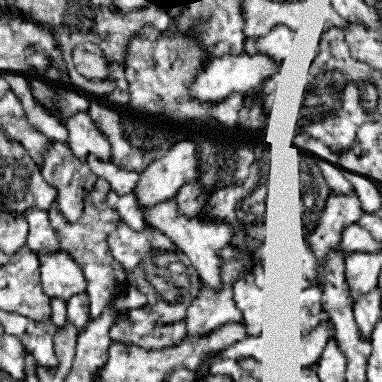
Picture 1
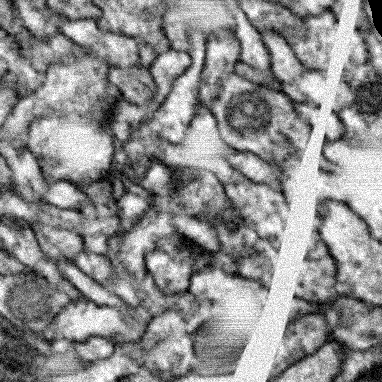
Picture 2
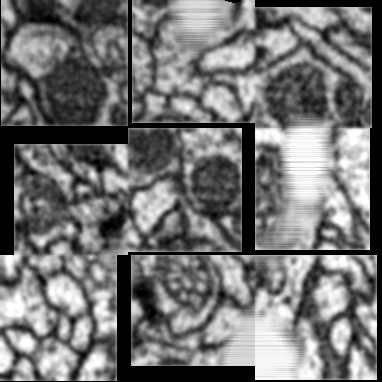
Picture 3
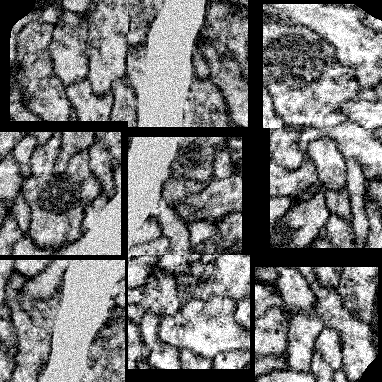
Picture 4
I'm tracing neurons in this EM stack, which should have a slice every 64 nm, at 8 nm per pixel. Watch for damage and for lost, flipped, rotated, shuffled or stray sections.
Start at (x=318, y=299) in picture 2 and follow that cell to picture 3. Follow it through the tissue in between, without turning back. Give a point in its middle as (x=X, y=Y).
(x=146, y=147)

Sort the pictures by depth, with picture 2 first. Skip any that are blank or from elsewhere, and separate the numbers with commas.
2, 4, 1, 3

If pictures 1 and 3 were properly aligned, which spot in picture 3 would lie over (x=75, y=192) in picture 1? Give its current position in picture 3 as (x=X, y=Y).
(x=99, y=222)

